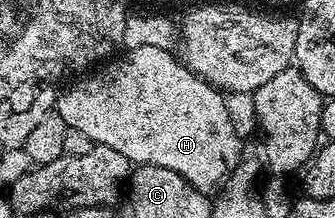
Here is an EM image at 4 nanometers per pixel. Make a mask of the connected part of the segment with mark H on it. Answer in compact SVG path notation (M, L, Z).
M141 45L122 53L71 81L76 83L71 83L64 91L58 92L55 111L61 121L65 121L68 129L85 133L85 137L95 140L98 146L117 149L117 153L121 153L132 165L148 163L173 169L199 191L214 192L231 174L233 165L241 159L239 135L235 132L231 111L223 100L226 98L210 83L183 66L180 56L166 47Z

